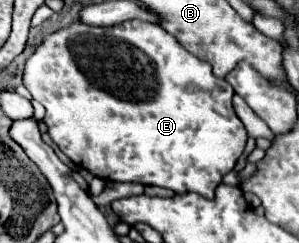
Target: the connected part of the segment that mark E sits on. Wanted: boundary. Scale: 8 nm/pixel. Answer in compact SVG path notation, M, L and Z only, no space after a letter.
M134 19L134 21L126 21L122 25L114 25L114 27L90 27L90 25L84 25L84 23L76 21L70 27L48 35L36 47L36 51L30 55L30 59L26 61L24 85L32 93L32 97L46 107L44 123L48 125L48 135L60 147L60 151L64 155L68 155L76 165L82 163L82 169L88 169L92 175L96 175L96 177L100 177L104 181L158 185L158 187L172 189L174 193L194 191L194 193L200 193L206 199L212 199L214 189L222 183L222 177L228 171L234 169L238 157L242 155L242 151L246 147L248 133L246 133L246 129L242 127L242 121L238 119L238 115L234 115L234 109L232 109L234 89L224 79L218 79L212 73L210 63L190 55L168 31L164 31L160 25L150 23L150 21Z

